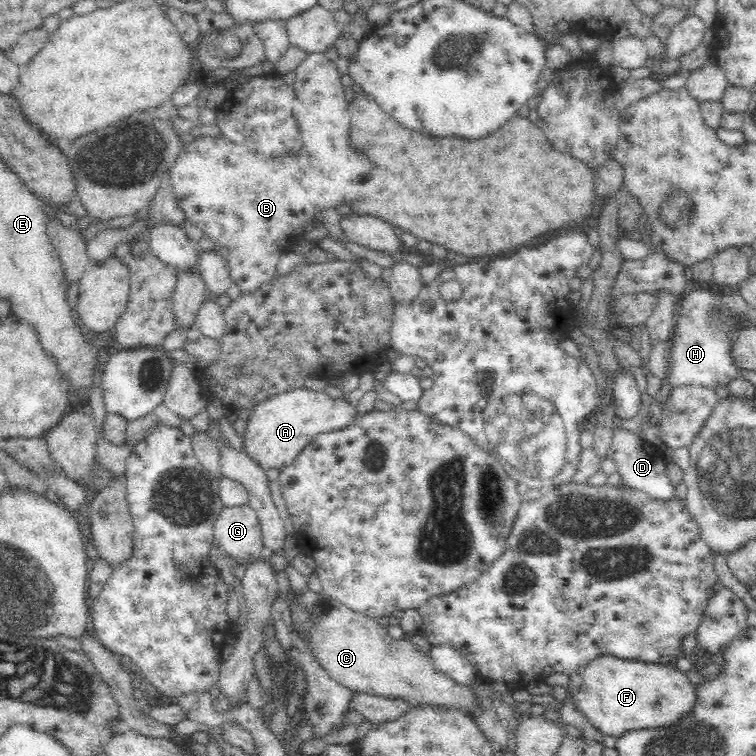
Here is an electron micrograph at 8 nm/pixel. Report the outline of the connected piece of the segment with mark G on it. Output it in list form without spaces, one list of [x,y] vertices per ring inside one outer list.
[[[249,505],[224,507],[213,527],[214,543],[242,563],[260,559],[263,548],[256,511]]]

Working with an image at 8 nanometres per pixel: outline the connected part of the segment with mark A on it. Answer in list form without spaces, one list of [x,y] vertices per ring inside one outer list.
[[[303,387],[302,389],[280,392],[259,402],[251,409],[251,413],[245,421],[245,432],[241,436],[242,449],[265,472],[272,470],[272,468],[279,471],[284,466],[290,466],[294,462],[296,455],[309,442],[312,442],[315,436],[344,428],[356,415],[354,406],[348,405],[344,399],[332,399],[324,390],[315,391]]]

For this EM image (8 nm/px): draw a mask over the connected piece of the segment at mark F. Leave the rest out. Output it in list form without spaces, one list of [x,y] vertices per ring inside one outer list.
[[[600,656],[582,668],[578,674],[570,676],[569,688],[566,688],[570,700],[584,712],[594,726],[604,735],[620,738],[630,730],[650,730],[650,728],[670,728],[680,722],[684,716],[694,712],[696,706],[696,686],[690,683],[685,672],[673,664],[648,663],[613,656]]]

